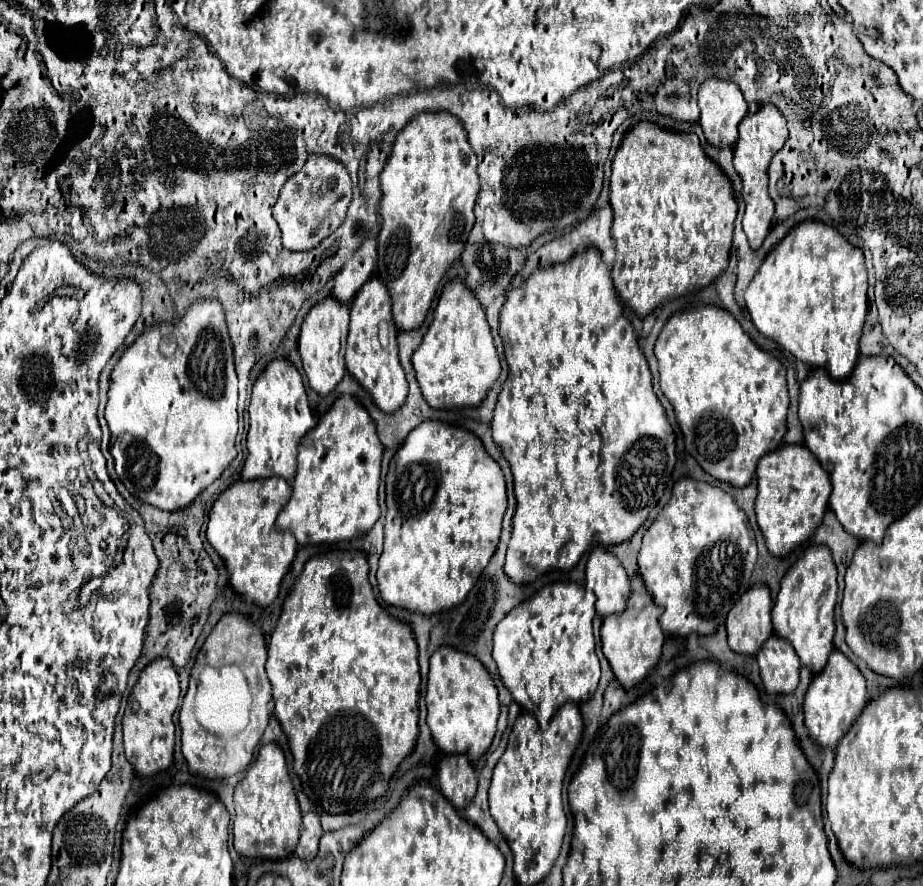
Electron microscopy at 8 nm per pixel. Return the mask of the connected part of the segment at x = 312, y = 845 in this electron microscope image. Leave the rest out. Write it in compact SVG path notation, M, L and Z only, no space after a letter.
M310 811L302 817L302 829L300 829L300 841L296 845L296 855L302 861L314 859L318 851L318 843L322 837L322 825L320 825L320 815L316 811Z

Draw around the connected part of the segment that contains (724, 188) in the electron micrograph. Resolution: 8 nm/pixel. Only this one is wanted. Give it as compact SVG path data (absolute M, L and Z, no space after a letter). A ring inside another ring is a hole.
M640 121L638 125L634 125L628 135L622 139L622 145L618 147L618 153L614 155L612 161L612 177L610 177L610 205L614 211L614 225L612 225L612 237L616 243L616 261L612 267L612 281L614 281L614 289L618 291L620 299L632 307L636 311L636 315L644 317L648 315L652 309L656 309L658 305L666 303L668 299L680 297L688 291L696 291L702 287L708 287L724 269L728 263L728 255L730 255L730 245L732 245L732 231L734 231L734 221L736 221L736 199L734 199L734 191L732 191L732 183L726 177L726 173L712 161L706 157L706 153L700 147L700 139L694 133L672 133L666 131L662 127L658 127L656 123L648 123L648 121Z

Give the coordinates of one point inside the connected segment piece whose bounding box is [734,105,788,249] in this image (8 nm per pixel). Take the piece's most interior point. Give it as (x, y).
(762, 134)

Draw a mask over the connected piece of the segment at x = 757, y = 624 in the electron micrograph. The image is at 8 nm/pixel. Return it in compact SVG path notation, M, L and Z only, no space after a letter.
M764 583L752 585L730 609L726 617L728 645L736 653L754 655L758 647L772 635L772 599Z

